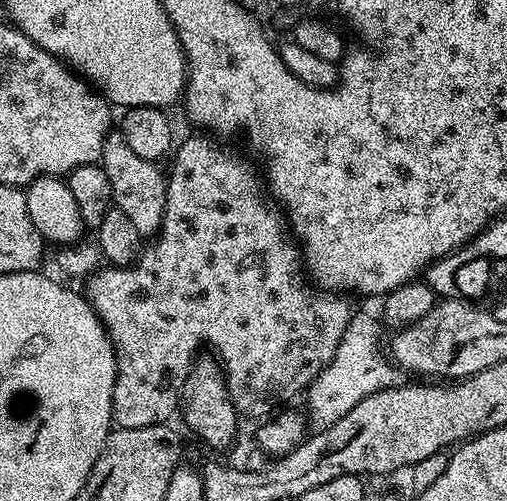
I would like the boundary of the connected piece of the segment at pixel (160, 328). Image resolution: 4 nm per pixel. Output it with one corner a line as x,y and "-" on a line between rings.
202,133
194,134
198,135
184,140
182,144
179,142
173,152
174,168
168,171
166,180
166,204
164,205
162,229
151,242
155,243
148,249
146,247
138,255
133,265
105,266
103,269
95,271
84,283
84,286
86,286
84,288
86,300
94,306
94,312
98,314
99,321
106,326
106,332
110,335
110,343
114,347
116,385
114,386
112,405
114,406
113,422
118,427
127,427
128,429
153,427
169,420
166,418
173,411
175,414
176,408
179,406
186,374
190,372
190,364
194,362
199,354
198,346
206,342
210,342
218,350
216,355
221,362
222,370
226,377
226,388
239,416
269,416
279,406
279,404
277,405
278,402
286,405
289,404
286,402
293,395
299,394
298,396
301,396
309,388
310,382
330,364
352,318
350,303
346,300
349,298
333,291
315,289
304,278
304,260
300,254
299,244
288,234
287,228
284,226
283,212
268,198
268,191
264,186
264,179
260,174
259,168
257,171
244,156
237,155
234,151
225,151
220,144
213,143
213,141
218,142
213,138
207,137

